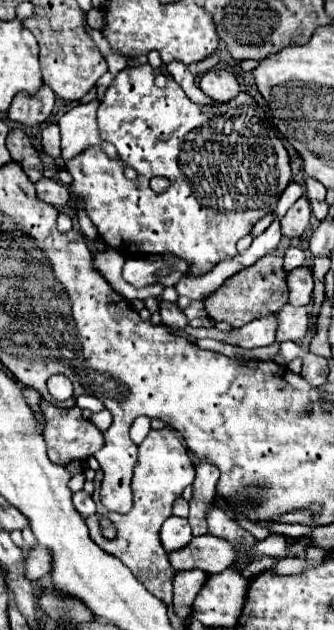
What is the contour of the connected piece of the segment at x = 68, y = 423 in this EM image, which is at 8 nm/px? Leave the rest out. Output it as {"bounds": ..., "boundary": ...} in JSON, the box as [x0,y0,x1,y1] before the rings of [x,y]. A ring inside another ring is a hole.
{"bounds":[40,400,104,466],"boundary":[[[42,400],[40,410],[44,416],[44,432],[42,434],[44,434],[46,444],[48,444],[48,458],[54,464],[66,466],[74,460],[84,460],[102,448],[102,444],[104,444],[102,432],[90,420],[82,418],[82,410],[78,406],[74,406],[70,410],[60,410],[54,404]],[[62,414],[66,414],[66,416],[62,416]]]}

